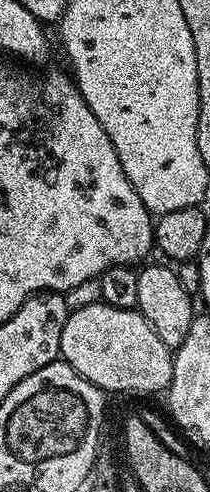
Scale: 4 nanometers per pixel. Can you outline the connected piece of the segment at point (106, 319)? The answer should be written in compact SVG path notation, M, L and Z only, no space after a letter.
M102 302L76 308L61 330L59 355L90 384L111 392L159 392L171 385L172 349L157 338L153 326L134 308L118 308Z

